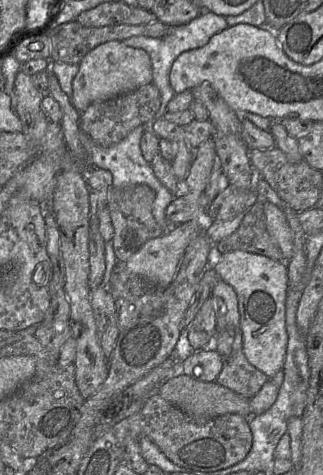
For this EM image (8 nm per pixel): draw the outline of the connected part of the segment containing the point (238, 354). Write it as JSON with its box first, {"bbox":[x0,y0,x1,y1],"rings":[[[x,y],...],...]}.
{"bbox":[203,329,269,398],"rings":[[[240,329],[216,330],[212,345],[203,350],[215,350],[221,357],[223,366],[215,382],[242,396],[251,398],[269,380],[245,357]]]}

